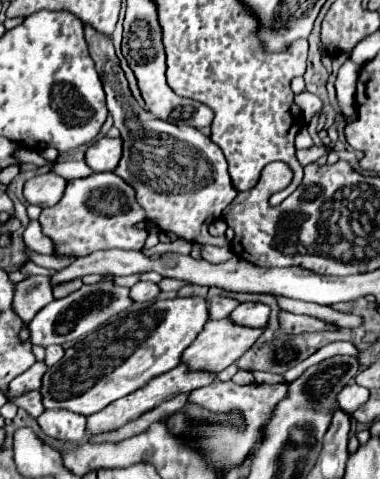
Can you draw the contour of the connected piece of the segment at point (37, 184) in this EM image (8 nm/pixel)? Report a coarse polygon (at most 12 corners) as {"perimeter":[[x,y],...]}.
{"perimeter":[[45,173],[25,183],[23,195],[41,209],[61,199],[67,181]]}

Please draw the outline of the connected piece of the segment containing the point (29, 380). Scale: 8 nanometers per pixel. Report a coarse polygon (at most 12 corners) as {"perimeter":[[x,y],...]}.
{"perimeter":[[45,361],[31,369],[11,381],[9,395],[25,393],[41,387],[47,371]]}

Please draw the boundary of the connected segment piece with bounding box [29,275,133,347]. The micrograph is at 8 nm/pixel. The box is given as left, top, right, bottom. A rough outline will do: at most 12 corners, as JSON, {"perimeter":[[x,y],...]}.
{"perimeter":[[113,275],[45,305],[29,323],[43,347],[93,333],[129,309]]}

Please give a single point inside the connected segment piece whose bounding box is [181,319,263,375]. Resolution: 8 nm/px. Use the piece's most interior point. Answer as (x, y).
(221, 343)

